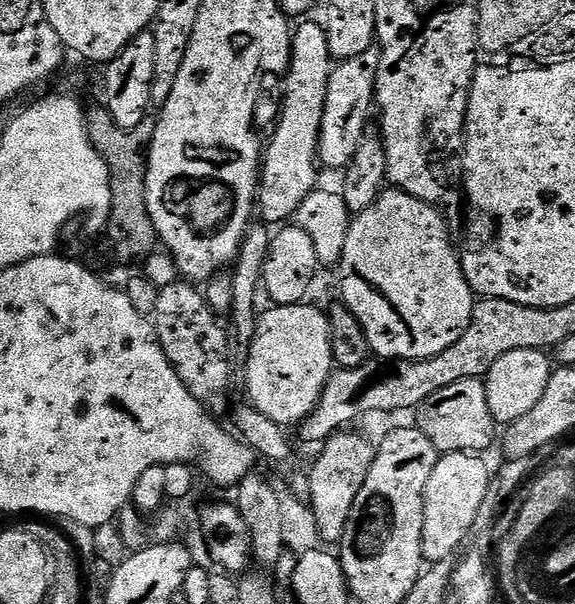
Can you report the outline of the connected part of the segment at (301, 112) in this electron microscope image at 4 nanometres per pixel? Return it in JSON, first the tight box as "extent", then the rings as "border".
{"extent":[256,21,332,225],"border":[[[302,21],[302,23],[293,28],[292,38],[290,41],[290,69],[284,75],[284,90],[281,92],[280,110],[277,112],[276,121],[278,124],[274,127],[274,136],[270,139],[270,144],[267,142],[264,147],[264,154],[260,164],[260,178],[258,181],[258,197],[256,200],[256,211],[260,216],[262,214],[261,222],[266,225],[270,223],[278,223],[277,225],[285,224],[288,220],[293,218],[295,212],[298,211],[298,206],[304,201],[304,197],[311,195],[319,186],[318,171],[320,172],[320,164],[318,162],[318,134],[320,133],[320,125],[324,121],[324,101],[326,100],[326,93],[328,81],[330,80],[330,73],[332,70],[332,60],[330,57],[330,50],[328,49],[328,37],[324,33],[321,22],[314,21],[314,23],[306,23],[310,21]]]}

